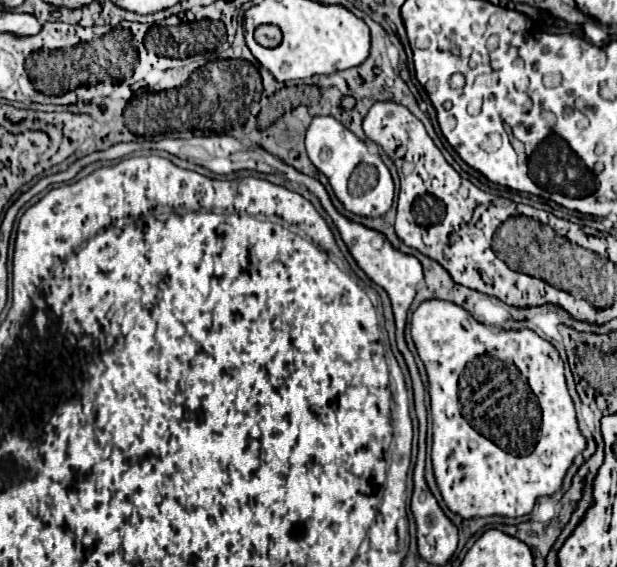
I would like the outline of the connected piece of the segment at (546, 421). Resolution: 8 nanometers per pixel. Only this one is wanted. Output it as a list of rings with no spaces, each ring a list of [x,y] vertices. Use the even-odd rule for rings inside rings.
[[[446,300],[422,302],[412,316],[410,328],[430,382],[428,394],[434,432],[432,468],[444,504],[464,520],[484,516],[516,518],[530,514],[538,498],[552,496],[560,490],[564,474],[572,466],[574,458],[588,446],[578,428],[574,402],[568,394],[564,366],[556,348],[532,330],[504,332],[478,324],[464,308]]]

